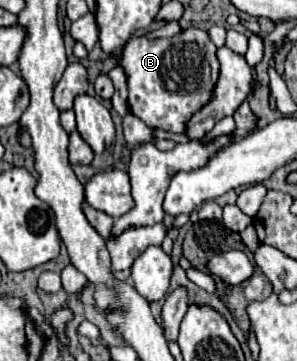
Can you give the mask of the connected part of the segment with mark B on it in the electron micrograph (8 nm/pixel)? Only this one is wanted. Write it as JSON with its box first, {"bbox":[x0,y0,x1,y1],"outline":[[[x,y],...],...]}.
{"bbox":[122,27,220,133],"outline":[[[196,27],[168,39],[134,37],[128,41],[122,67],[128,79],[128,101],[132,115],[140,117],[154,129],[170,133],[186,133],[186,125],[194,113],[210,103],[220,73],[216,45],[208,33]]]}

